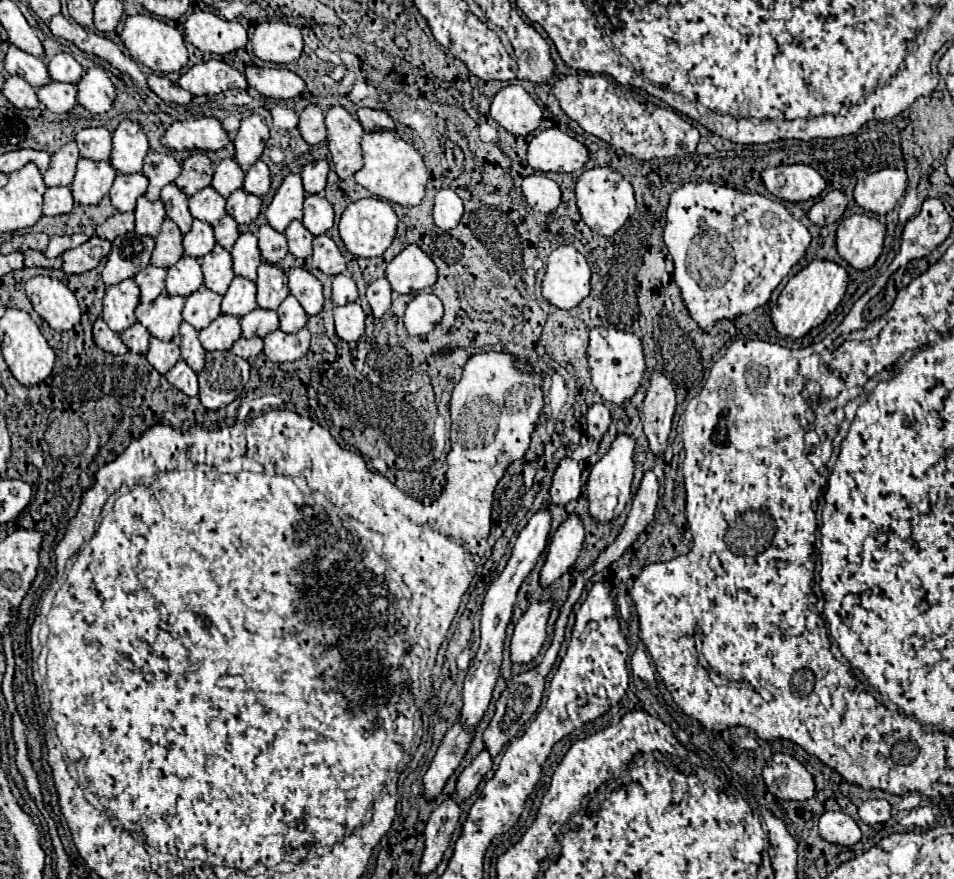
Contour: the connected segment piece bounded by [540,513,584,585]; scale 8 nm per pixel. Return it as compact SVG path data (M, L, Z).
M572 513L554 533L546 563L540 571L542 585L554 583L562 573L566 573L576 563L582 549L582 541L584 541L584 527L580 519Z

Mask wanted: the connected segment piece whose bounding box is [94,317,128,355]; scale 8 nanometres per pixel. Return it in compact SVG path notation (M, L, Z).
M102 317L96 319L96 323L94 323L94 343L96 343L100 349L104 349L104 351L108 351L108 353L112 353L112 355L124 355L124 353L128 351L128 347L126 347L124 341L120 339L120 335L118 335L116 331L112 331L112 329L104 323Z

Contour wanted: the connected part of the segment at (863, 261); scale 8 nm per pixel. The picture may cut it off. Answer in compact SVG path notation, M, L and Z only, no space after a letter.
M850 215L840 221L836 247L844 261L854 269L868 269L884 249L886 225L868 215Z

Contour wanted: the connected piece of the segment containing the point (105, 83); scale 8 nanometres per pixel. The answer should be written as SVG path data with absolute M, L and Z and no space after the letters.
M100 67L86 69L76 87L78 87L78 103L90 113L106 113L116 97L112 81Z

